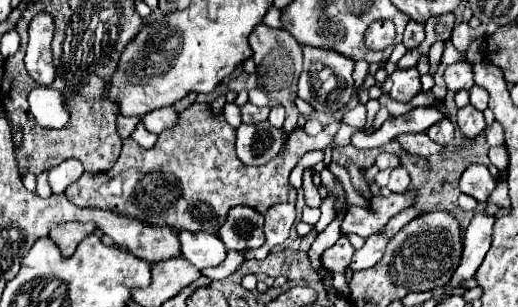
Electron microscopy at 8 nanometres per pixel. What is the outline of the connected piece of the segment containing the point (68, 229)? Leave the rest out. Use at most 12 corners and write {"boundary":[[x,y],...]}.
{"boundary":[[61,223],[49,239],[63,257],[95,231],[95,223]]}

